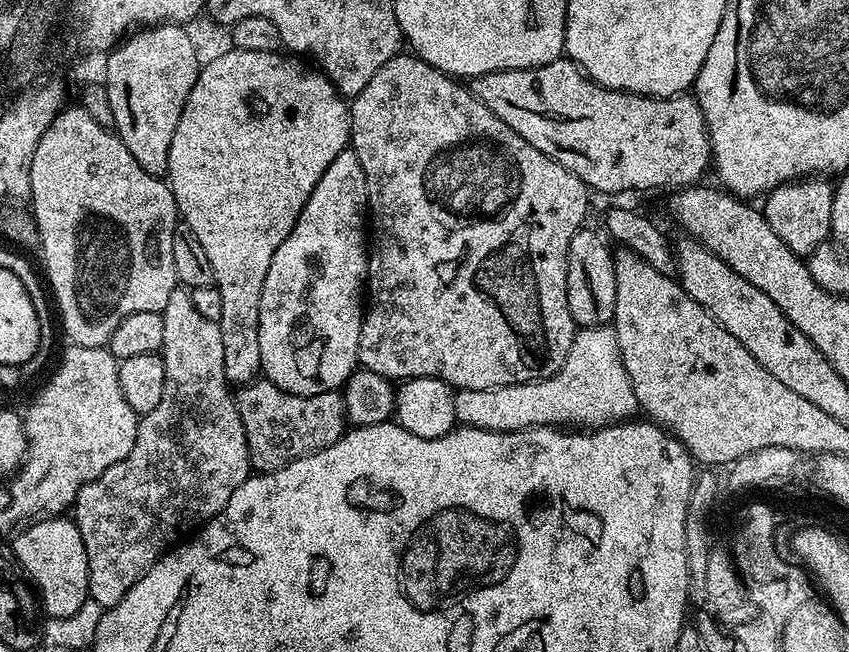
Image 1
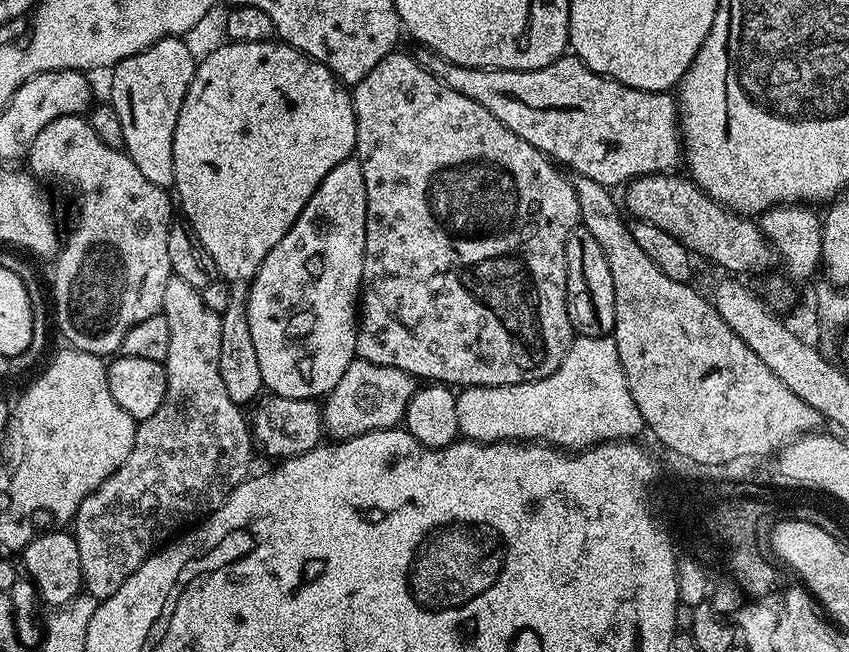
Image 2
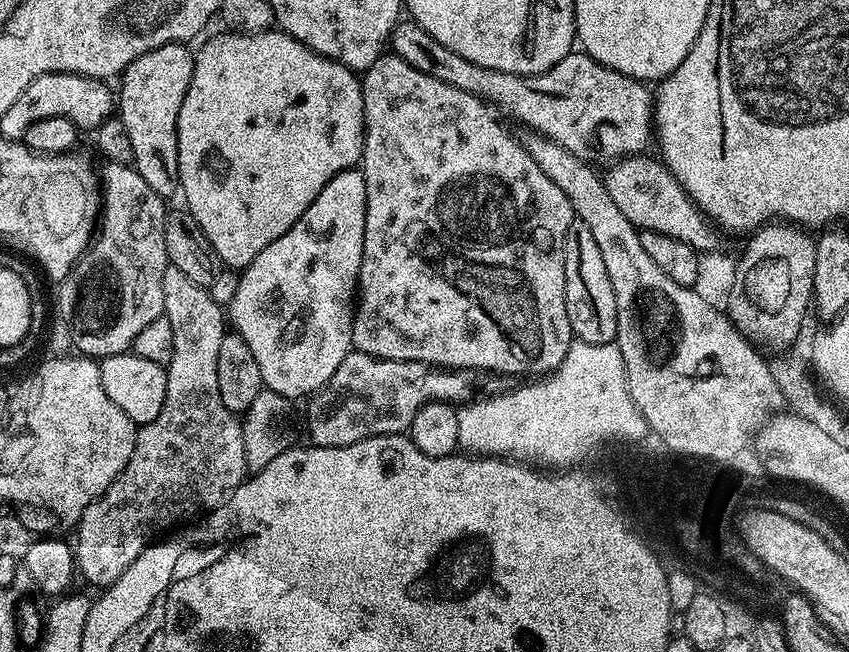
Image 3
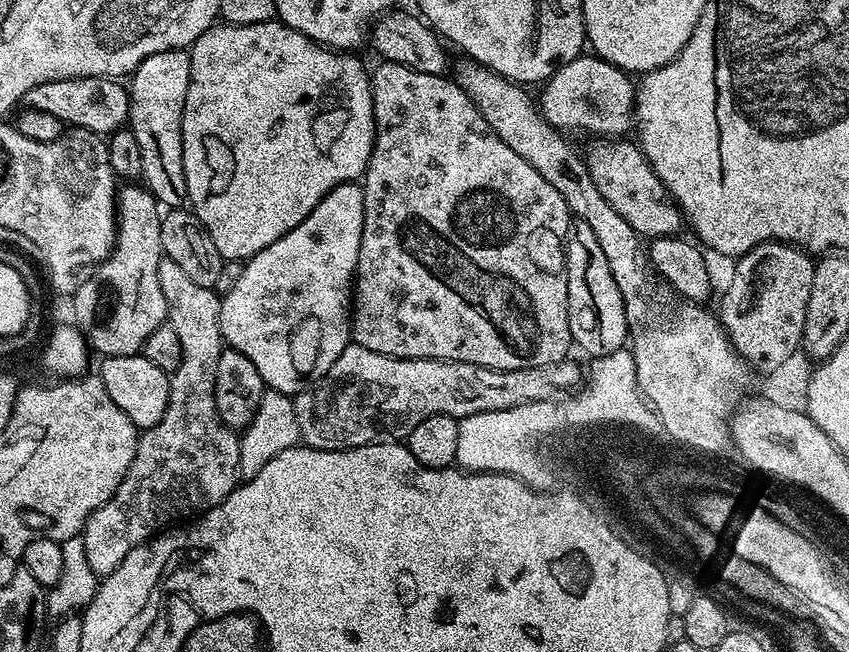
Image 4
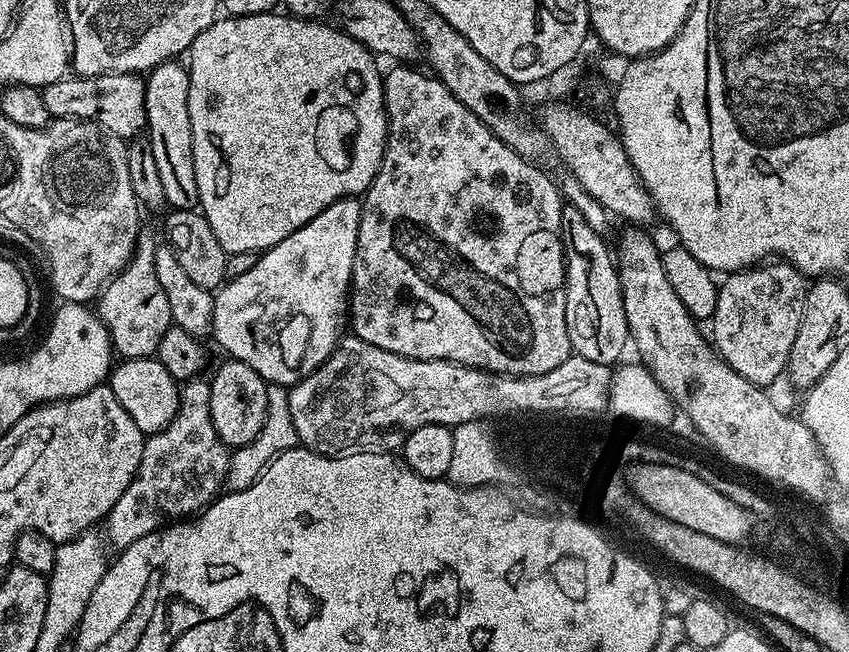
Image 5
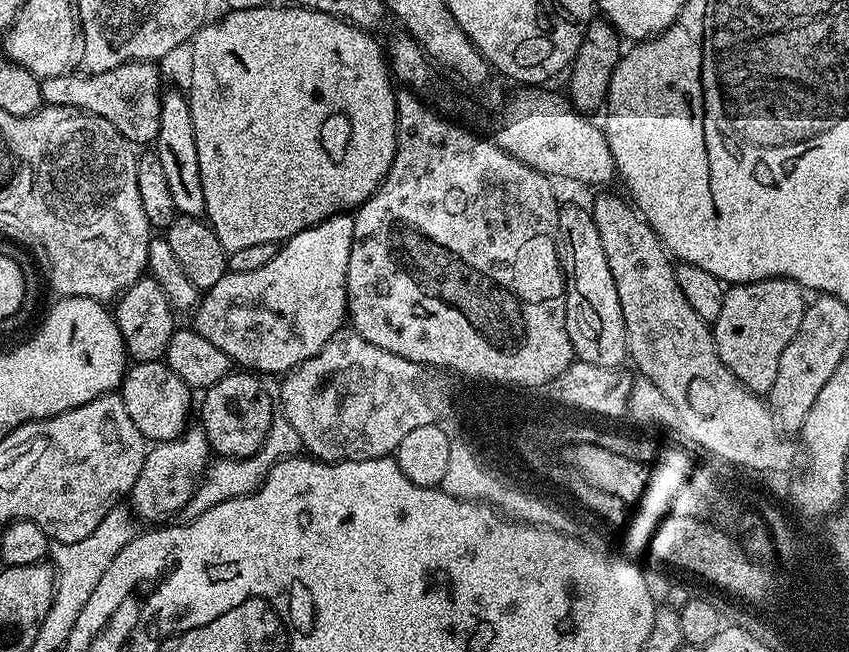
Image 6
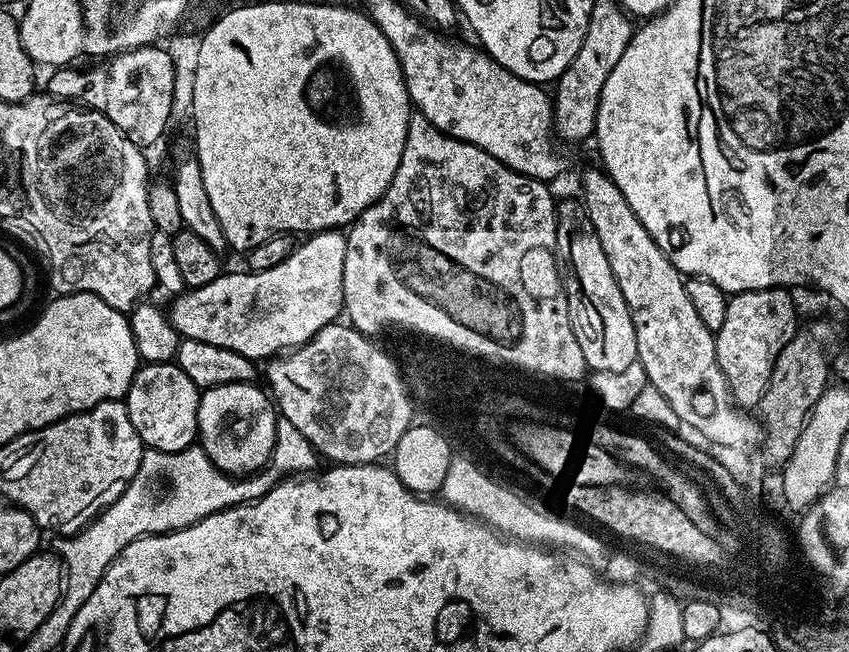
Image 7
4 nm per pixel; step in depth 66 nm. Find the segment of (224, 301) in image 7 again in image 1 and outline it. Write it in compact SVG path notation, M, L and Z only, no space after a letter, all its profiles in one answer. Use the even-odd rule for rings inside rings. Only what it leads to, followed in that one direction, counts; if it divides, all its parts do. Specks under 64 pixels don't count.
M346 150L342 154L338 154L338 158L334 158L334 162L330 162L326 174L322 174L318 186L314 186L314 194L310 194L302 214L298 214L298 222L294 222L294 230L290 230L286 242L282 242L282 246L278 246L278 250L274 250L274 258L270 258L270 270L266 270L266 282L262 282L262 302L258 306L258 347L262 349L260 371L267 380L274 382L274 386L278 386L290 394L313 396L343 389L353 372L357 371L358 338L366 311L366 277L370 247L369 241L366 239L366 221L369 216L366 174L358 162L358 154Z

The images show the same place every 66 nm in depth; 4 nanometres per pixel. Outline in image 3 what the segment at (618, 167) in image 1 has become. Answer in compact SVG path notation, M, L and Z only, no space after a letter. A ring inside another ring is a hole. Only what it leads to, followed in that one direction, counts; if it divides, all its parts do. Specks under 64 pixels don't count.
M401 22L396 25L396 29L392 32L390 41L391 55L400 56L402 62L410 62L410 66L414 66L414 70L422 70L422 74L430 74L430 78L438 78L438 82L446 82L446 86L454 86L458 90L466 90L466 94L477 96L485 104L493 109L505 112L508 116L513 116L520 124L525 124L525 129L538 133L540 136L550 138L554 142L558 142L558 146L564 146L566 150L570 150L570 154L574 154L578 158L587 160L593 166L611 165L613 162L623 160L626 156L639 156L647 153L648 143L651 145L654 140L654 96L650 91L649 85L642 80L635 80L626 74L622 74L618 70L610 70L606 66L602 66L594 58L590 58L582 50L573 50L568 53L566 58L562 58L562 62L558 62L550 70L546 70L542 74L534 74L533 76L519 76L518 74L510 74L502 70L490 70L486 66L478 66L474 62L470 62L466 58L462 58L462 54L454 54L454 50L447 49L442 46L442 42L438 42L438 38L430 38L430 34L426 34L426 30L422 30L422 26L418 26L414 22Z

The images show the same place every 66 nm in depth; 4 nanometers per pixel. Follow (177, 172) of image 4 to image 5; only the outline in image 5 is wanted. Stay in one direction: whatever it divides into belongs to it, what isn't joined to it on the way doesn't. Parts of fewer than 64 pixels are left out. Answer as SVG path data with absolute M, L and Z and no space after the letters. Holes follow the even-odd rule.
M175 59L157 64L144 80L146 94L146 139L154 154L154 166L158 170L158 182L162 182L165 205L177 208L192 208L199 205L198 182L194 178L194 154L190 134L190 78L188 69Z

